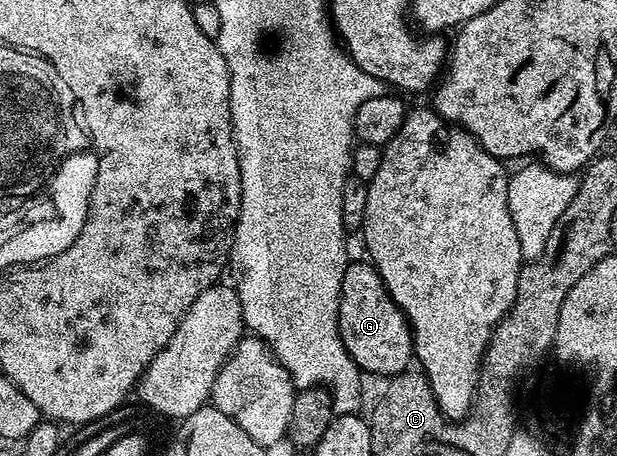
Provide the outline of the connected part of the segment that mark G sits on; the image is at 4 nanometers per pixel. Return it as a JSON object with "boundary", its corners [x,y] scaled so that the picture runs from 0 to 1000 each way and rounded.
{"boundary":[[[596,572],[561,575],[549,651],[546,726],[567,783],[587,816],[635,827],[665,811],[671,794],[669,721],[647,669],[630,649],[616,599]]]}

